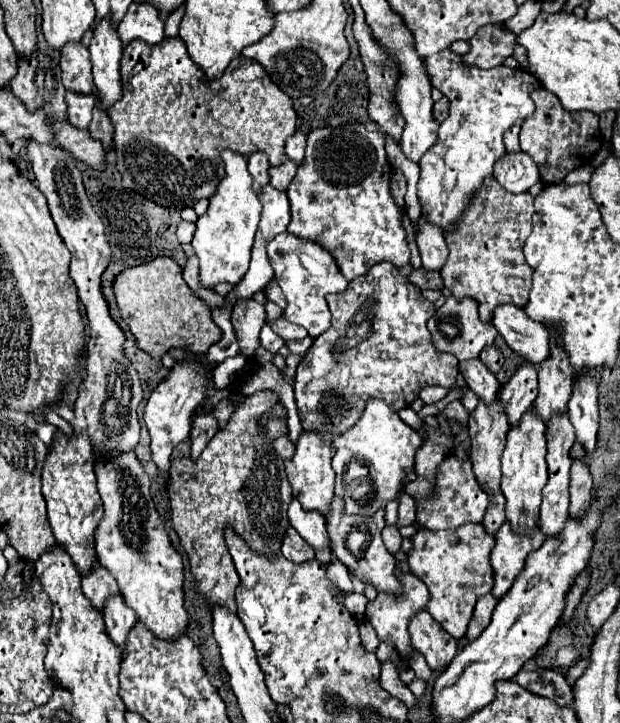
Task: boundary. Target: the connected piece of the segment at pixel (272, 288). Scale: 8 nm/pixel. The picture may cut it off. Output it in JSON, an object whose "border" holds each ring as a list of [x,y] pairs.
{"border":[[[270,279],[270,281],[268,281],[268,285],[266,285],[264,293],[266,293],[268,301],[276,303],[276,305],[278,305],[278,307],[282,307],[282,309],[286,307],[286,299],[284,299],[282,289],[280,289],[280,285],[278,285],[278,281],[276,281],[276,279]]]}

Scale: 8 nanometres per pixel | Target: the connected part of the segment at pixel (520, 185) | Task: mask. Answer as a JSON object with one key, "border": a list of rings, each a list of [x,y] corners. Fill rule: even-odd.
{"border":[[[506,153],[494,167],[494,179],[510,193],[528,193],[540,181],[536,163],[526,153]]]}

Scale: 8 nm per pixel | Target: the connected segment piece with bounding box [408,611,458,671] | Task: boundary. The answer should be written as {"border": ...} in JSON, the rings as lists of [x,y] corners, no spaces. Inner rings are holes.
{"border":[[[426,611],[418,613],[410,621],[410,637],[414,649],[420,649],[420,653],[426,657],[426,663],[432,671],[442,671],[450,665],[452,657],[458,653],[458,645],[454,637],[448,637],[444,629],[440,629],[440,623],[432,619]]]}

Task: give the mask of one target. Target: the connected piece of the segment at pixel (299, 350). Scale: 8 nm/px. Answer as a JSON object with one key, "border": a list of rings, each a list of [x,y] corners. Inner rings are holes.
{"border":[[[308,335],[306,339],[302,339],[302,341],[288,341],[286,345],[290,347],[290,353],[296,353],[296,355],[306,355],[308,353],[308,349],[312,347],[312,337]]]}

